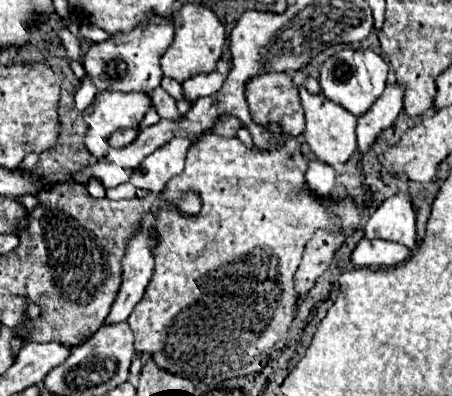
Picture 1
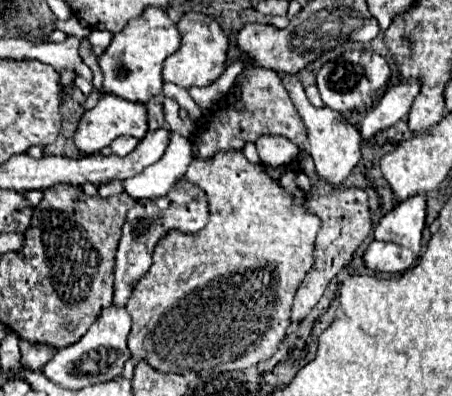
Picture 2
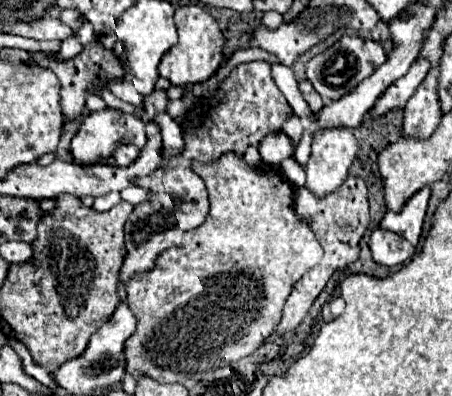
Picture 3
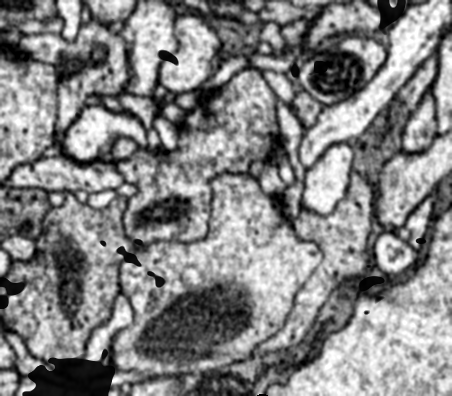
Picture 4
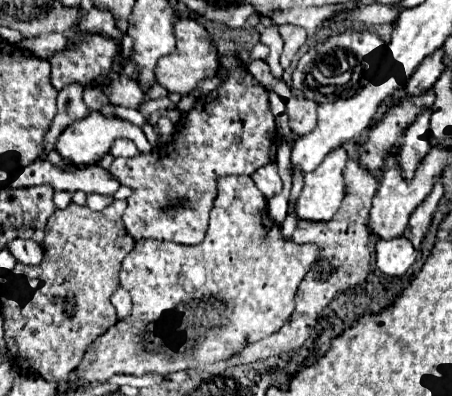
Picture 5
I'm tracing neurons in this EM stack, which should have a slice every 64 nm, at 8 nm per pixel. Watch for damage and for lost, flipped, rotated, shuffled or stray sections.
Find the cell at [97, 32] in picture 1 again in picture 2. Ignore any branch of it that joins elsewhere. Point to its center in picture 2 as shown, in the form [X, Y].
[102, 39]

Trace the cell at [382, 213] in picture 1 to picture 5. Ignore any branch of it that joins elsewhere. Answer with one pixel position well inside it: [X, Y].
[420, 220]

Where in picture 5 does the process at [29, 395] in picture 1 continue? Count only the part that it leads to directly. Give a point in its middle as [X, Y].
[0, 385]

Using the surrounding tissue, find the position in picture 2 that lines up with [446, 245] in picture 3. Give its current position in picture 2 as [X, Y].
[448, 252]

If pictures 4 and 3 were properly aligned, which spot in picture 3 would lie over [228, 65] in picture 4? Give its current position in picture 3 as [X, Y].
[226, 58]

